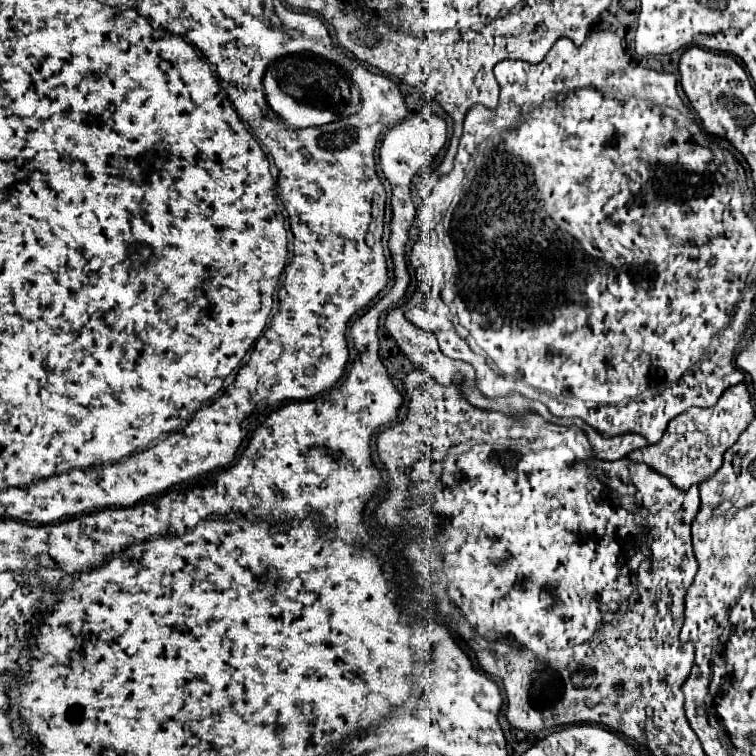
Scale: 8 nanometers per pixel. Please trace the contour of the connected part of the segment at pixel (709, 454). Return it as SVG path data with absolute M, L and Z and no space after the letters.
M745 384L727 388L719 402L711 408L689 408L681 416L673 418L663 434L663 438L657 444L651 444L643 450L631 452L627 458L633 462L643 462L651 466L653 470L665 474L671 478L671 482L687 490L691 484L701 484L705 478L709 478L715 470L719 470L723 462L723 452L735 444L739 434L747 428L747 424L753 420L755 412L749 400L749 392Z

